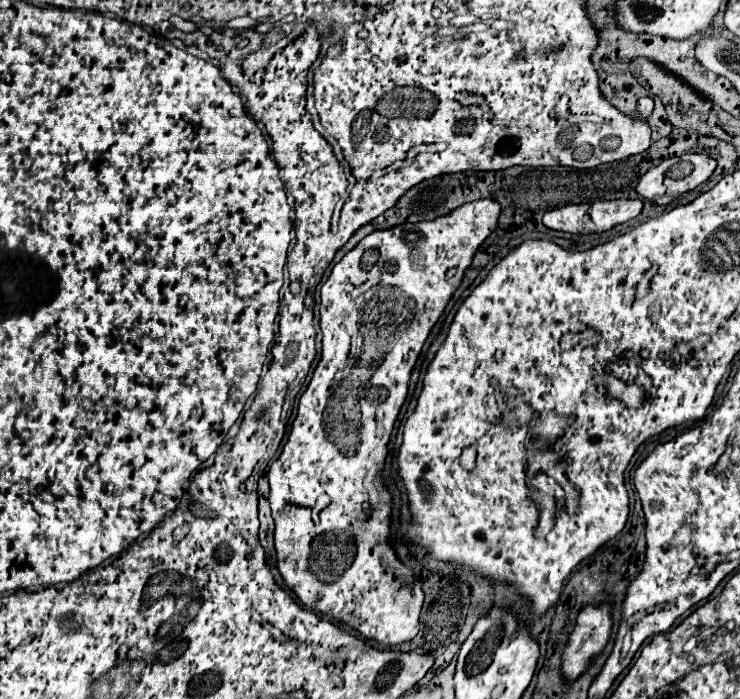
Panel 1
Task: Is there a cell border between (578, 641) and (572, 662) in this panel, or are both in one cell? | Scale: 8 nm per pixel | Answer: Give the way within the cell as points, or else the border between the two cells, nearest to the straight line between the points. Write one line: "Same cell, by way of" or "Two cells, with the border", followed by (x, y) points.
Same cell, by way of (570, 656)

